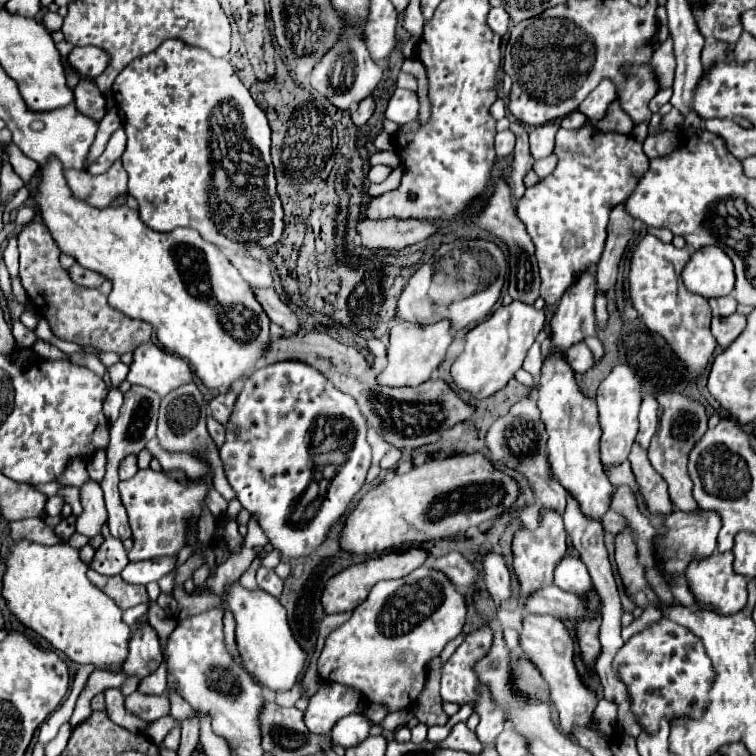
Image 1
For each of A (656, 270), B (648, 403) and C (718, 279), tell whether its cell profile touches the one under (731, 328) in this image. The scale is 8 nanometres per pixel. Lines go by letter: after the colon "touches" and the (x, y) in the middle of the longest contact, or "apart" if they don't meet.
A: touches (713, 334)
B: apart
C: apart

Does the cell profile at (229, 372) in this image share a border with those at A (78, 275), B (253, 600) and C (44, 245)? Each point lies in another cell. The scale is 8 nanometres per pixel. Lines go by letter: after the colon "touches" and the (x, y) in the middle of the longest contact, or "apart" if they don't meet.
A: touches (92, 269)
B: apart
C: touches (124, 313)

